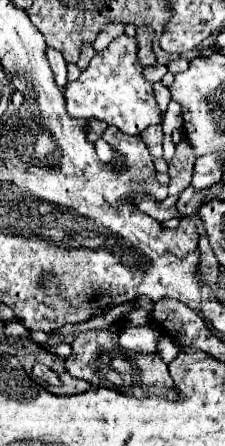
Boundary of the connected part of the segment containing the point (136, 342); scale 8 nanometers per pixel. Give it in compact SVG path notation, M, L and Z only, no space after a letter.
M154 324L146 326L128 326L120 332L120 346L128 350L136 350L142 354L156 354L158 352L158 338L162 330Z

